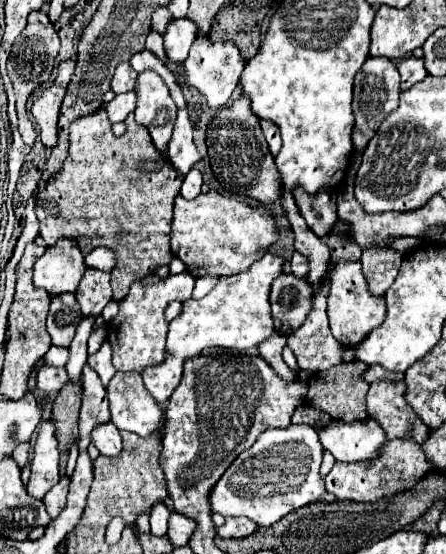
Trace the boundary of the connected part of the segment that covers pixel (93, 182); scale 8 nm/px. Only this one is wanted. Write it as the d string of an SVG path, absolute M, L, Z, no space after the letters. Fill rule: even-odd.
M104 109L96 111L96 115L76 119L76 123L72 123L70 151L62 171L36 195L36 215L46 245L54 245L58 239L74 239L80 251L88 255L86 239L96 239L114 251L116 267L110 275L116 301L128 295L134 281L152 275L158 267L169 265L173 259L170 246L172 213L174 199L184 179L170 159L154 147L144 125L138 125L132 115L124 123L126 133L114 137ZM144 161L160 163L160 169L144 171Z

